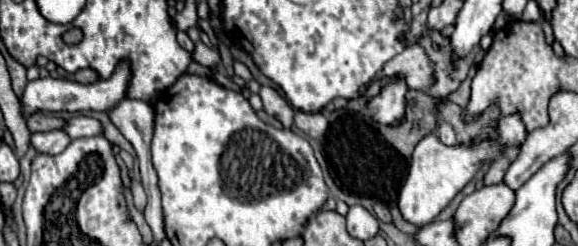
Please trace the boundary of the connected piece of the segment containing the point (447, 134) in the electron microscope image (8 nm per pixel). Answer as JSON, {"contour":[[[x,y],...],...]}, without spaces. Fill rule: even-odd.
{"contour":[[[438,126],[436,136],[438,136],[438,140],[440,140],[442,144],[446,144],[446,146],[456,146],[456,134],[454,134],[452,126]]]}

